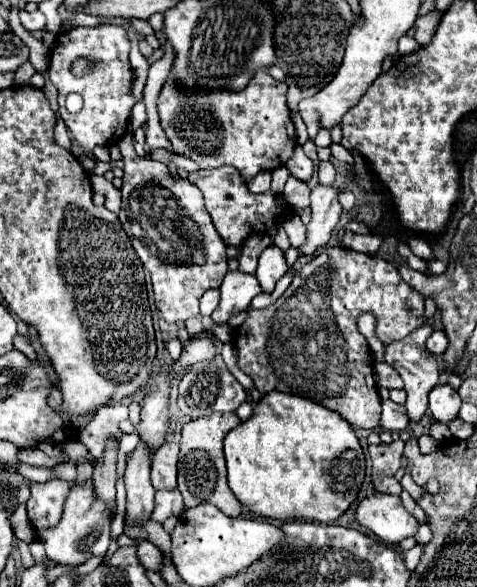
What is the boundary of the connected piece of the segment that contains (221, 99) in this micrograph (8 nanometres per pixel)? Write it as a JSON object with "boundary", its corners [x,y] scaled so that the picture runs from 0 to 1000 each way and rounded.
{"boundary":[[[558,118],[507,158],[411,158],[386,165],[369,145],[344,145],[331,165],[340,220],[373,264],[398,267],[419,288],[486,281],[520,312],[549,291],[574,291],[612,267],[621,223],[600,179],[600,141],[579,138]]]}

